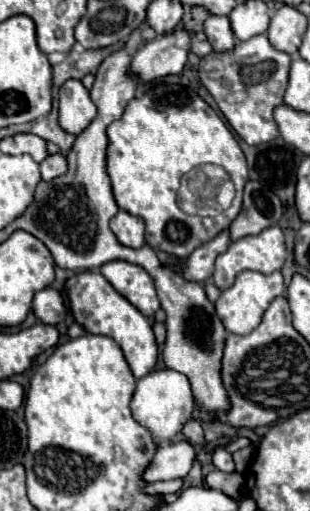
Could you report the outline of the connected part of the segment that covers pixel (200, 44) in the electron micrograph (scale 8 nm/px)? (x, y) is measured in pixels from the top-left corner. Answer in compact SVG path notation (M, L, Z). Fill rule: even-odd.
M199 31L199 33L193 35L191 51L193 51L195 55L199 55L199 57L205 57L205 55L211 53L211 45L209 45L209 41L207 41L207 37L205 37L203 31Z

